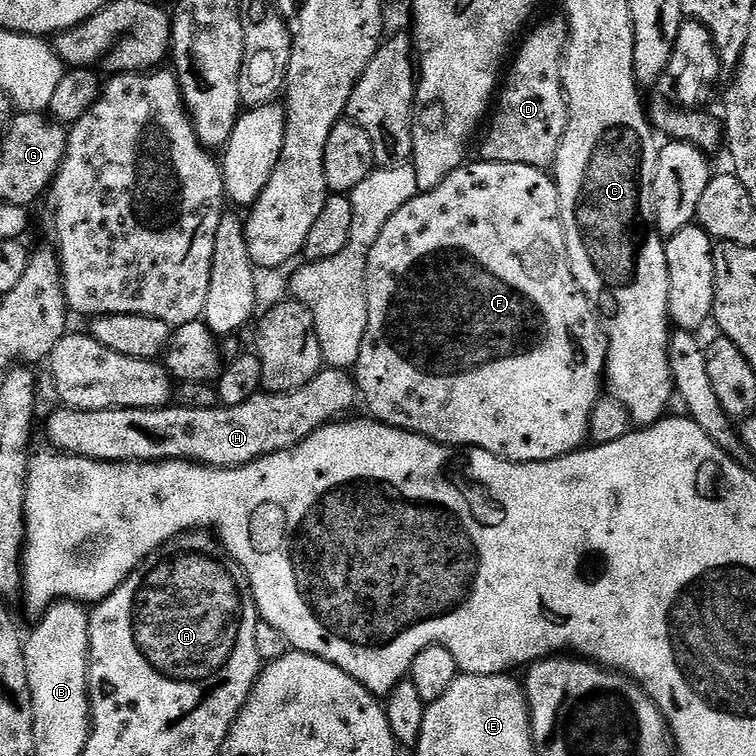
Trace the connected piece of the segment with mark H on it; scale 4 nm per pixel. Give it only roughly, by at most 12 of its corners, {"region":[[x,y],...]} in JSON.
{"region":[[325,367],[226,408],[57,407],[55,451],[241,468],[358,404]]}

